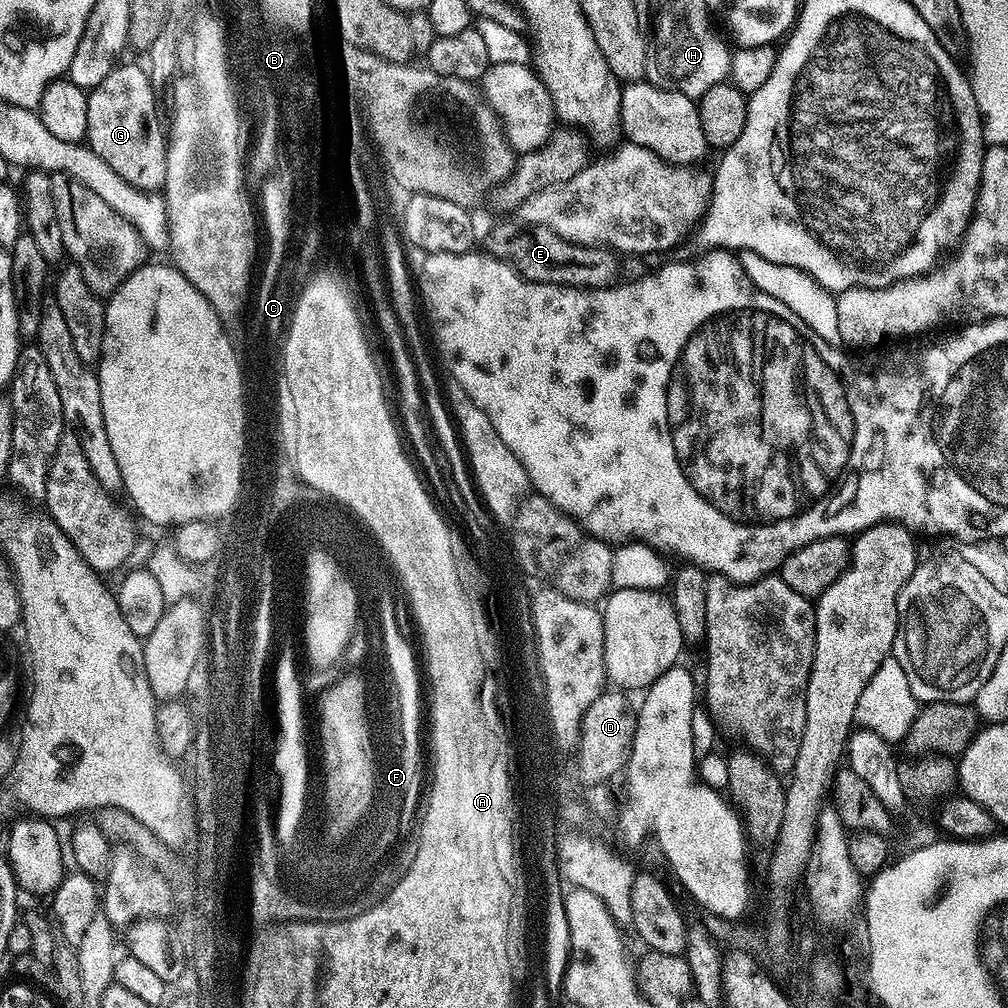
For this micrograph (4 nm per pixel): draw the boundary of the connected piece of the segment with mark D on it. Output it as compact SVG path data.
M606 690L588 707L583 716L584 742L582 742L582 776L588 782L597 782L600 786L608 783L627 767L629 754L632 752L634 734L637 730L637 711L630 706L627 696L620 690Z

